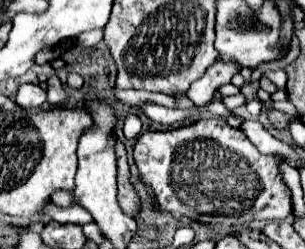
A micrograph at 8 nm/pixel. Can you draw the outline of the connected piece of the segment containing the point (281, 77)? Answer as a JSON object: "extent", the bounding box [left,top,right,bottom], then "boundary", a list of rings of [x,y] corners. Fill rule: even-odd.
{"extent":[263,69,287,89],"boundary":[[[278,69],[275,71],[266,71],[263,76],[269,78],[273,84],[276,85],[278,89],[284,89],[287,83],[287,74],[283,69]]]}

